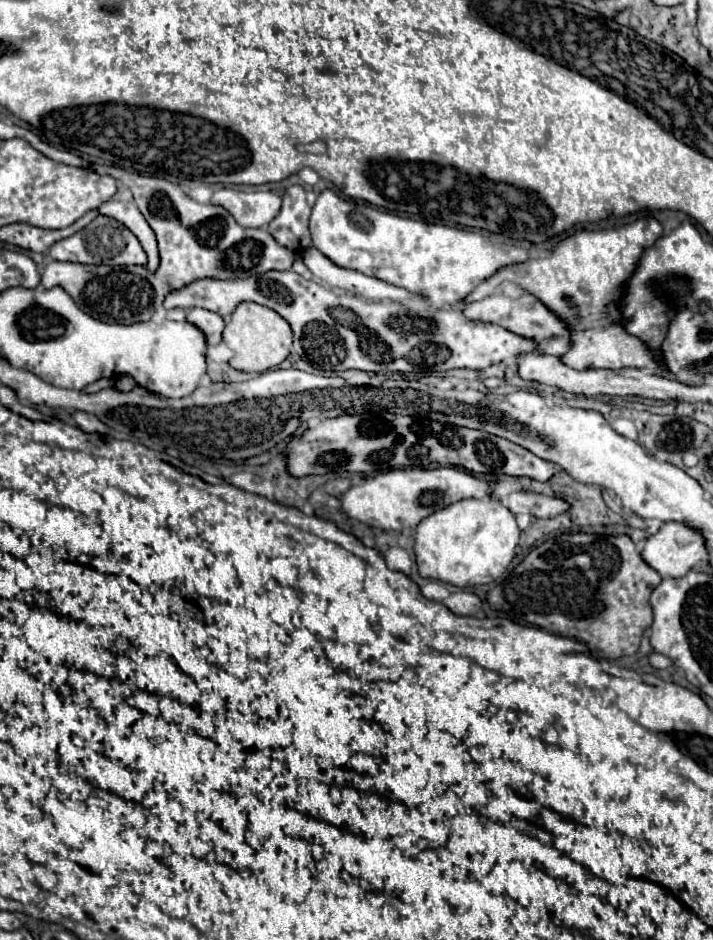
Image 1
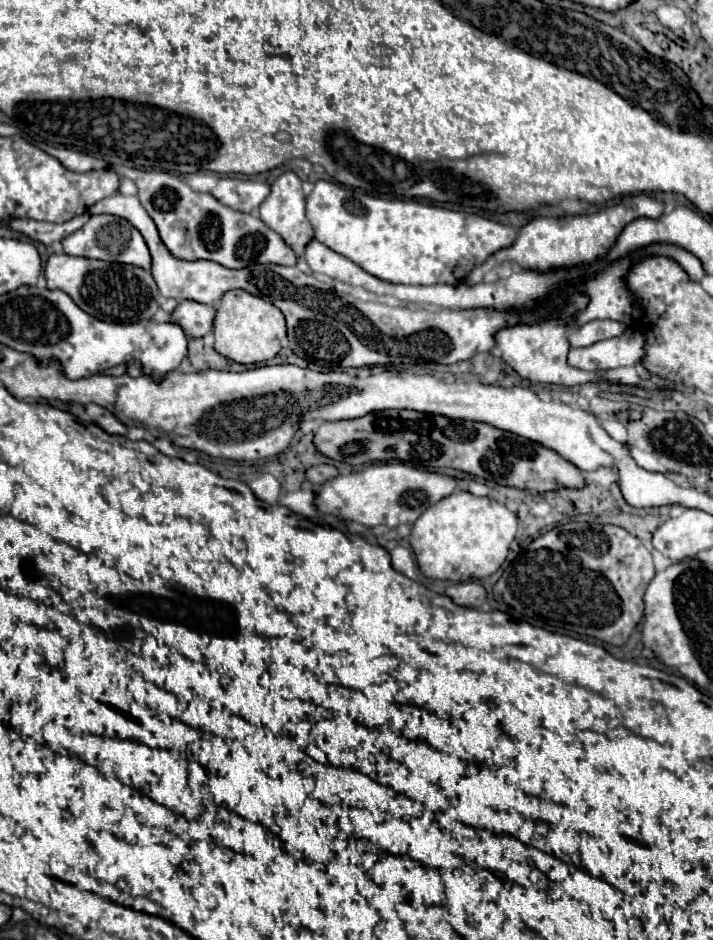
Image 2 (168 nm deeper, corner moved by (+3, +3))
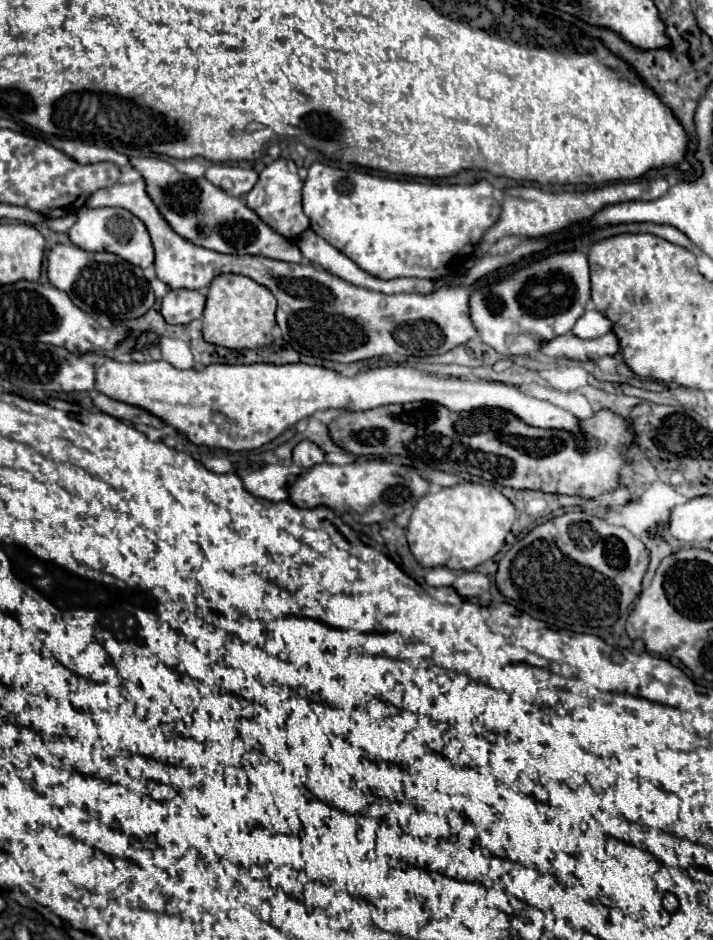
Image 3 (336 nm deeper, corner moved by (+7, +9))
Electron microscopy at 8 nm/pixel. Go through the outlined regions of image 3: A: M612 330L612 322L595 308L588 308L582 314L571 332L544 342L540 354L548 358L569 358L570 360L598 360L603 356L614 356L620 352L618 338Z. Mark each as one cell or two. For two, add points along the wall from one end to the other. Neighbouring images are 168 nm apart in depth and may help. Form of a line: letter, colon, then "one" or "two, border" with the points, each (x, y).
A: two, border (610, 331), (590, 338), (578, 337), (571, 332)

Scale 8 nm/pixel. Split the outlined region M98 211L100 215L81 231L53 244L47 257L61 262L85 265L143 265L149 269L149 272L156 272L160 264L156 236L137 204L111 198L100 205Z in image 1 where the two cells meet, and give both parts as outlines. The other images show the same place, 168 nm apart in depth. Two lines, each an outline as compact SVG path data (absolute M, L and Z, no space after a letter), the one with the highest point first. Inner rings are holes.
M111 198L111 200L100 205L98 211L101 215L120 221L131 233L135 234L147 254L147 269L149 269L149 272L156 272L160 264L156 236L141 211L139 211L137 204Z
M101 214L95 217L81 231L75 233L75 235L70 235L53 244L47 253L47 257L61 262L73 262L85 265L146 266L146 263L148 263L147 254L143 250L139 239L135 237L135 234L131 233L120 221Z

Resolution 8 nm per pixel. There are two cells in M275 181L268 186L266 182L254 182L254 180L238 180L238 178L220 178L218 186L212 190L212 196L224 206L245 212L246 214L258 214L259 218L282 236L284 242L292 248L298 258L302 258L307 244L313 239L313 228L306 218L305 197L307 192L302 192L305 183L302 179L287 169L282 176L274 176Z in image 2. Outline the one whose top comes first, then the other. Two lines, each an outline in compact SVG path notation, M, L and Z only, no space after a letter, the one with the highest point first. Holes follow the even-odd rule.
M287 169L287 172L284 172L282 176L274 176L274 179L275 181L271 184L271 192L262 202L258 216L268 228L282 236L284 242L292 248L298 258L302 258L307 244L313 239L313 228L305 213L307 192L302 192L305 183L291 169Z
M220 178L217 185L212 190L212 196L224 206L246 214L258 214L262 202L271 192L271 186L266 182L254 182L254 180Z

